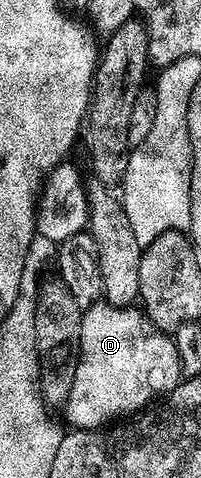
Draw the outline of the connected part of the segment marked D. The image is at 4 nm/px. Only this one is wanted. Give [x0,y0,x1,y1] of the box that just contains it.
[64,299,182,431]

